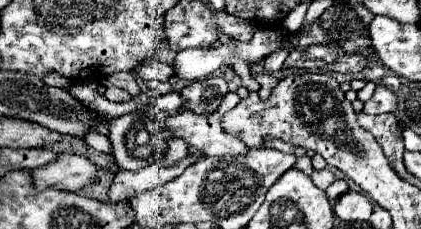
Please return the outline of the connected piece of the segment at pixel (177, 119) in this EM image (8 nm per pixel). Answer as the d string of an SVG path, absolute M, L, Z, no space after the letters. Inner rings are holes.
M229 92L221 106L211 112L211 114L195 114L189 110L181 110L177 114L171 114L167 118L167 126L169 132L173 132L173 136L185 140L191 148L199 150L203 156L239 156L249 152L249 148L243 144L241 138L237 136L229 136L229 132L225 132L221 128L221 116L225 116L225 112L229 112L233 106L237 106L241 98L235 92Z

